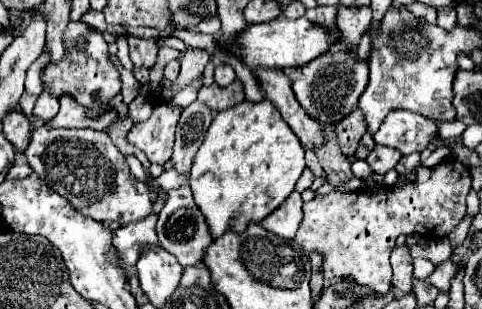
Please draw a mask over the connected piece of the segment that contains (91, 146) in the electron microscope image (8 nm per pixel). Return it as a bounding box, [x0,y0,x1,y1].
[24,126,152,226]

